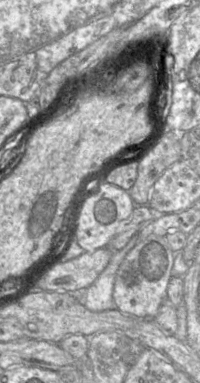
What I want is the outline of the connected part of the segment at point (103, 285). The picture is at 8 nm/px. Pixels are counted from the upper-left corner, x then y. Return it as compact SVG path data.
M138 233L120 250L112 252L106 268L84 291L77 294L78 300L90 311L102 312L117 309L113 299L113 288L117 270L125 256L139 242Z

